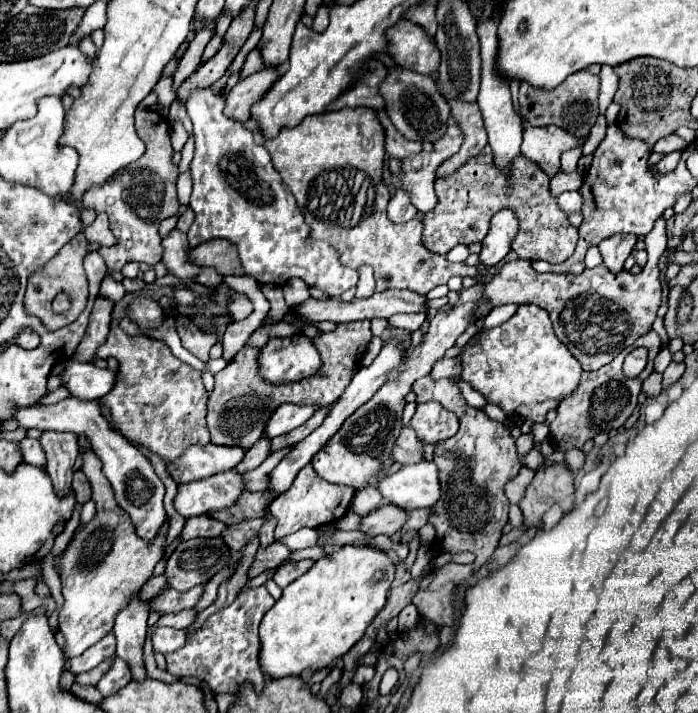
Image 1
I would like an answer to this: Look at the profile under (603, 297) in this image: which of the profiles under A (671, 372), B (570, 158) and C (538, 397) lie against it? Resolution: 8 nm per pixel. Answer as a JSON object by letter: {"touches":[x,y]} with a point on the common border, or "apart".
{"A":"apart","B":"apart","C":{"touches":[555,332]}}

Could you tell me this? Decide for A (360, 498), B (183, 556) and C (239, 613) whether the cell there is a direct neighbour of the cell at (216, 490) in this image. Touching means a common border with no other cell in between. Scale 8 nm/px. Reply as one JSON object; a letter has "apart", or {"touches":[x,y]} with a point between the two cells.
{"A":"apart","B":"apart","C":"apart"}

